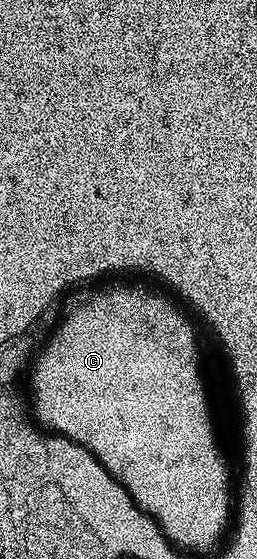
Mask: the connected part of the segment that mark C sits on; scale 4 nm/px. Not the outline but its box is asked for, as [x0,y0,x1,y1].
[29,283,233,532]

